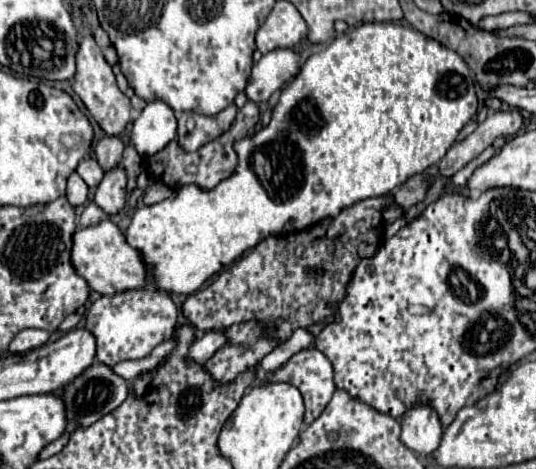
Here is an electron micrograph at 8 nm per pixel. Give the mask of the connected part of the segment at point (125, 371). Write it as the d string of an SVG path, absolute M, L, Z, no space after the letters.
M171 338L171 340L167 340L167 342L163 342L161 346L157 346L155 350L153 350L153 354L149 354L149 358L141 358L141 360L125 360L125 362L119 362L115 368L113 368L113 372L117 374L117 376L121 376L121 378L125 378L127 382L131 382L139 372L143 372L143 370L151 370L151 368L155 368L165 356L163 356L163 348L165 350L171 350L175 346L175 340Z

